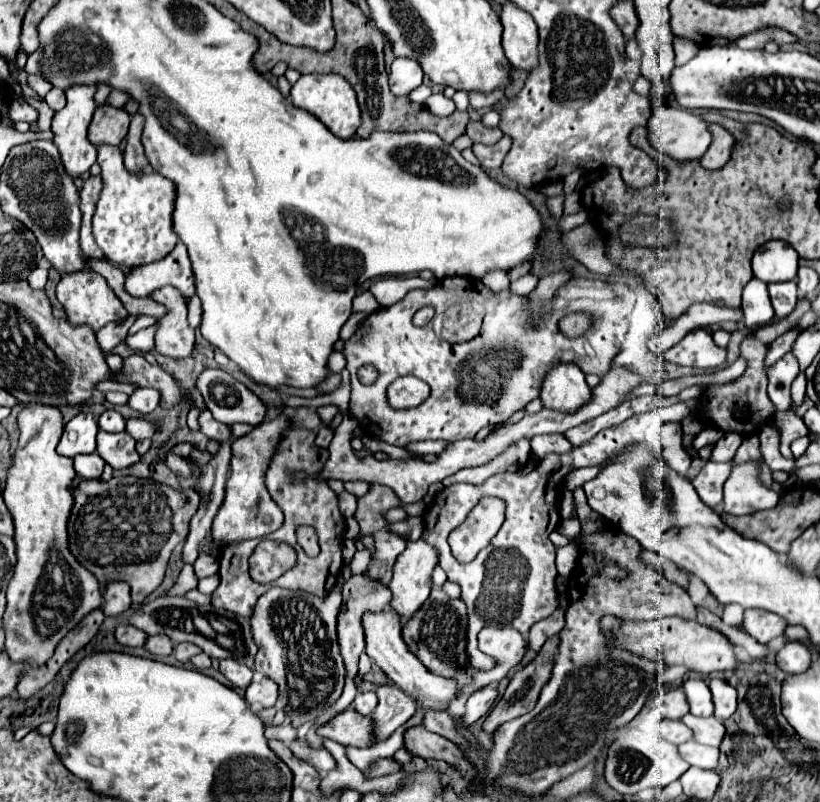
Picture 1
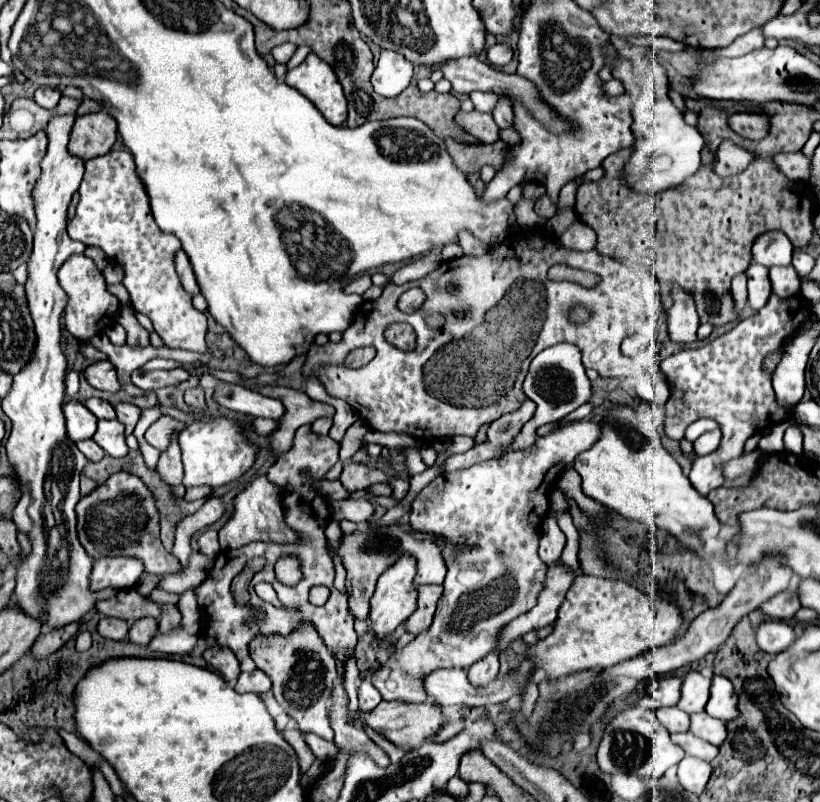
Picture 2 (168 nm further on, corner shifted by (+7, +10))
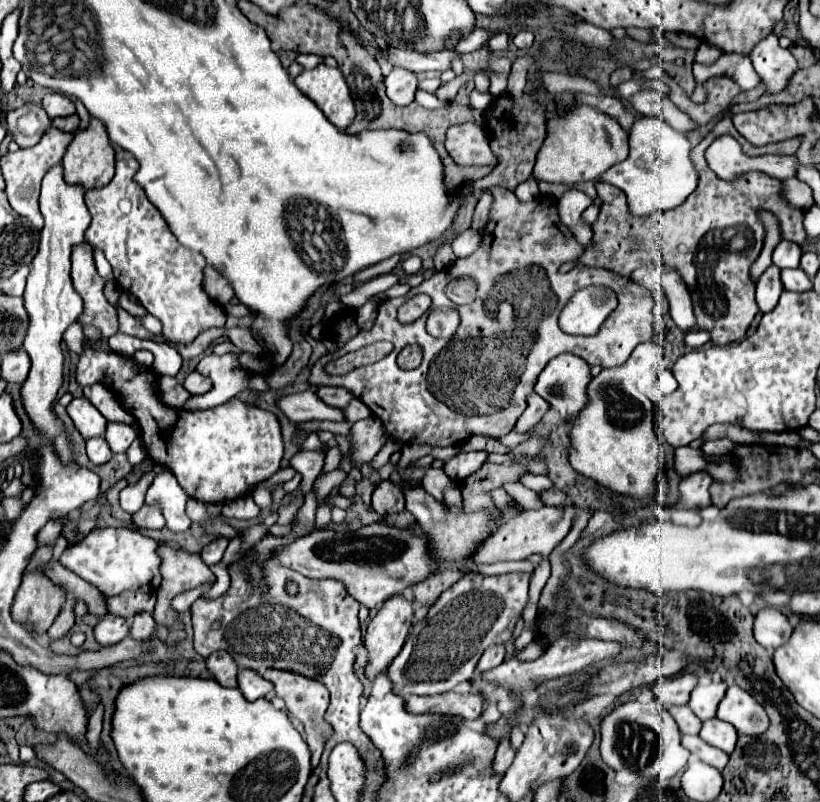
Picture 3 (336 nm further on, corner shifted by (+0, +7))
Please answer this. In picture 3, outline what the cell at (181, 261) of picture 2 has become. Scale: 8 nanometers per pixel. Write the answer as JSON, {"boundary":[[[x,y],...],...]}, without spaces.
{"boundary":[[[209,267],[205,271],[205,291],[219,303],[219,305],[227,305],[235,295],[233,295],[233,287],[229,285],[227,277],[219,275],[213,267]]]}

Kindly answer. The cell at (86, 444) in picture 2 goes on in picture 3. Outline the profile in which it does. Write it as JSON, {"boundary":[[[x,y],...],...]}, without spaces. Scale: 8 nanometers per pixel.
{"boundary":[[[93,437],[93,439],[87,439],[87,455],[95,465],[103,465],[111,459],[113,453],[111,453],[105,437]]]}

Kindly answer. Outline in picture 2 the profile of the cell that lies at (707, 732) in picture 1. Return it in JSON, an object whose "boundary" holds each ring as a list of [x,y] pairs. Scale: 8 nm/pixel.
{"boundary":[[[706,712],[700,714],[690,714],[690,732],[710,744],[720,746],[726,738],[726,724],[708,716]]]}

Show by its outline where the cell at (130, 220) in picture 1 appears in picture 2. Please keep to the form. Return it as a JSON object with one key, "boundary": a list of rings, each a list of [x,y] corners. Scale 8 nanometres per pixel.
{"boundary":[[[110,150],[88,160],[80,184],[80,202],[74,220],[68,224],[68,234],[86,246],[102,248],[112,262],[124,266],[126,276],[122,284],[130,292],[132,306],[152,320],[154,332],[168,348],[212,354],[214,358],[226,356],[222,350],[212,350],[204,342],[206,312],[194,310],[192,296],[182,288],[174,272],[174,254],[180,250],[180,240],[162,232],[154,222],[146,186],[136,174],[136,164],[128,150]]]}

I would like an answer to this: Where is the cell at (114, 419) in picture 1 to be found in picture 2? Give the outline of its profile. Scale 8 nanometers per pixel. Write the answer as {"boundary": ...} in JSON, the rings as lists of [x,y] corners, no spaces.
{"boundary":[[[90,398],[84,402],[86,408],[96,416],[96,418],[106,418],[106,420],[112,420],[116,418],[114,414],[114,408],[106,402],[106,400],[100,400],[100,398]]]}

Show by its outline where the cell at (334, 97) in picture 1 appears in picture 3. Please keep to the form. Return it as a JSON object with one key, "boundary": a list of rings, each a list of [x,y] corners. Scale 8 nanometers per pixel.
{"boundary":[[[319,65],[311,71],[303,71],[295,79],[295,85],[303,95],[315,101],[337,129],[347,129],[353,123],[355,105],[339,69]]]}

